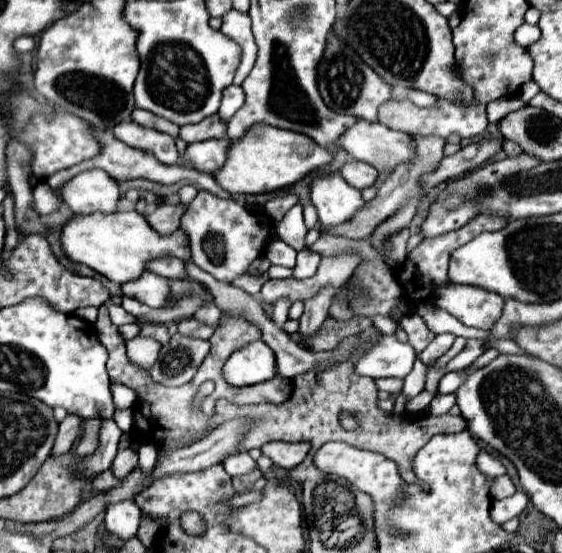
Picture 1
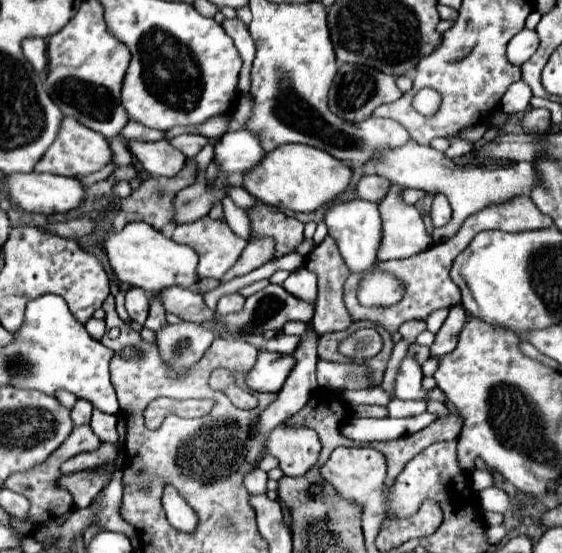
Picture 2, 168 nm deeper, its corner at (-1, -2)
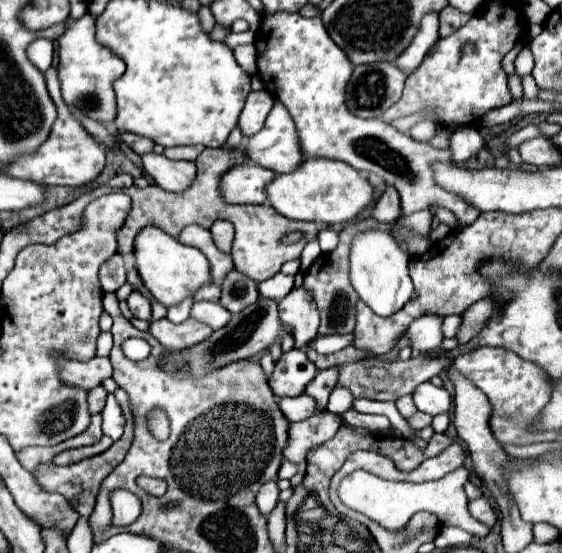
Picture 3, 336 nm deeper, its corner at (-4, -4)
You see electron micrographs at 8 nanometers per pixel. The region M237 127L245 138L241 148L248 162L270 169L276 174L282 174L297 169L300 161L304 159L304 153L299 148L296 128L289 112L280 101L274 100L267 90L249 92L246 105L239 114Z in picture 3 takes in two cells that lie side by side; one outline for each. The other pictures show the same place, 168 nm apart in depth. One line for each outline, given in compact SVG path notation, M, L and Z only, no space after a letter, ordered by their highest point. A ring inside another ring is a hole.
M267 90L249 92L246 105L243 107L238 117L237 127L239 127L244 138L252 137L258 133L271 108L273 108L274 98Z
M274 100L273 108L266 117L263 127L252 137L246 138L242 143L243 156L248 162L260 165L261 168L270 169L276 174L288 173L297 169L304 153L298 145L298 136L295 125L287 109L280 101Z

